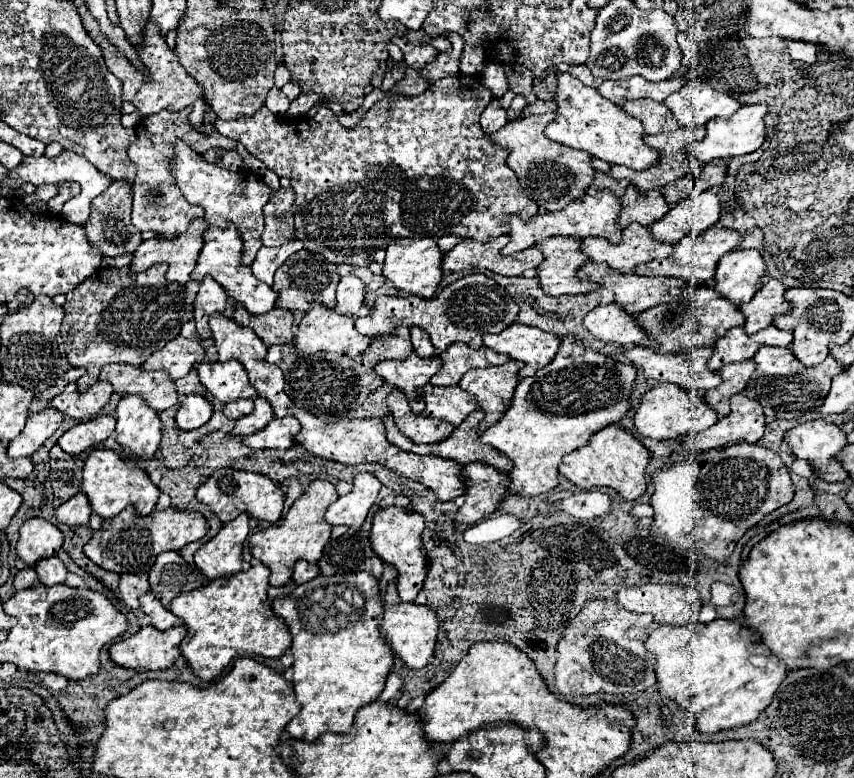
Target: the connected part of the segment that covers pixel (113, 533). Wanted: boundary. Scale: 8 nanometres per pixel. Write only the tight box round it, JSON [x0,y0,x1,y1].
[83,506,209,574]

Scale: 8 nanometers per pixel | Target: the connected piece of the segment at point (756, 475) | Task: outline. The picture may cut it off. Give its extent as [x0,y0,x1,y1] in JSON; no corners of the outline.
[651,442,793,562]

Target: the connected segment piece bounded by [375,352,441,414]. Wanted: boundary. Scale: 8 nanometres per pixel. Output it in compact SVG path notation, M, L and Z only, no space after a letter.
M411 352L409 358L403 362L383 360L381 364L377 364L375 372L385 382L403 390L407 400L409 400L411 412L421 414L423 412L421 388L431 380L433 374L437 374L439 368L441 368L439 356L435 356L433 360L425 360L425 358L419 358L415 352Z

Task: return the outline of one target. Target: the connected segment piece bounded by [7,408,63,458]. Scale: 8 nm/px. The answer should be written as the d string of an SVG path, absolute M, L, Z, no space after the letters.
M47 408L39 414L31 414L27 418L27 424L23 428L23 432L9 444L7 454L11 458L21 458L21 456L31 456L33 452L37 452L43 442L55 434L55 430L61 426L63 422L63 414Z

